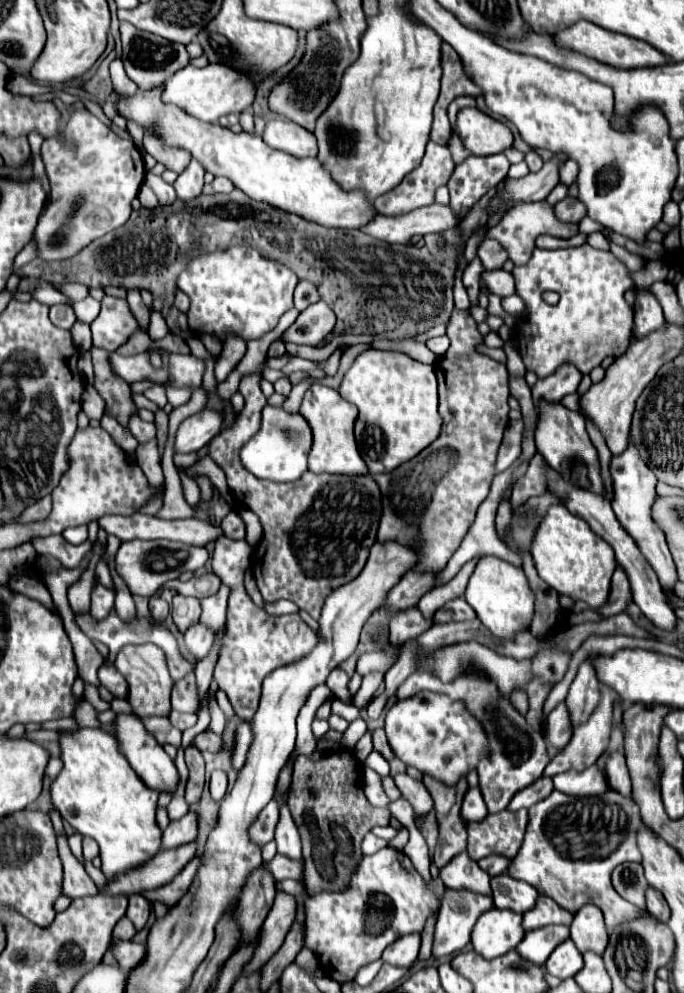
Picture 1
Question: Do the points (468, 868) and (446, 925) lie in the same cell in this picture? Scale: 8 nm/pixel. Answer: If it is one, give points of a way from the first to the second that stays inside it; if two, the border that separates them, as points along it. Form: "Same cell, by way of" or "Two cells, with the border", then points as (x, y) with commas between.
Two cells, with the border (447, 888), (469, 889), (470, 891), (475, 891), (476, 893), (491, 895)

